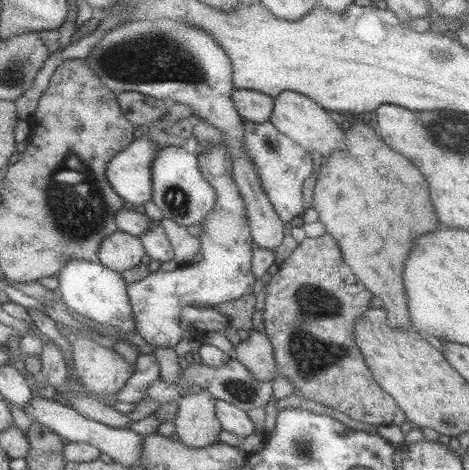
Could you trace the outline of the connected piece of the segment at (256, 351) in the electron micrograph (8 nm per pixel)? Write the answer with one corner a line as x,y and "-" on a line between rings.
254,329
249,331
249,337
240,341
240,344
235,348
234,358
238,359
253,374
253,377
260,382
272,381
278,374
273,346
265,331
263,333

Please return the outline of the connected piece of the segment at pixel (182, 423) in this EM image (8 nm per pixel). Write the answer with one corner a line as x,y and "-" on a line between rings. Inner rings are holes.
207,391
188,393
178,401
174,421
178,438
189,447
207,447
219,441
221,423
216,419
215,398

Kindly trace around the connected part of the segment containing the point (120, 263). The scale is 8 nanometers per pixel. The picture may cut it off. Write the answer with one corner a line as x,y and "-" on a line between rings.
116,231
104,237
97,250
96,259
116,273
138,266
146,254
139,237
127,232

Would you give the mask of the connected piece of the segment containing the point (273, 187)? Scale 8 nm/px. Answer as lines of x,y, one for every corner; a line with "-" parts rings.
270,120
263,123
243,122
244,149
256,165
263,191
284,224
304,213
303,184
312,175
313,160
302,146
281,134

